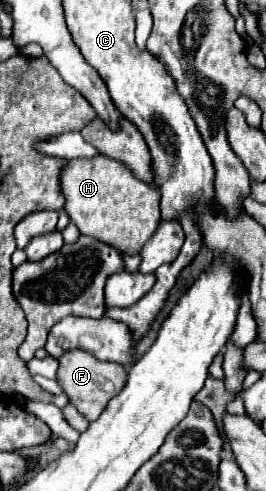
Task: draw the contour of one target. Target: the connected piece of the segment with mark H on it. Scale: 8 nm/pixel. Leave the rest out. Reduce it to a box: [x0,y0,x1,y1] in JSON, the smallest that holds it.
[61,156,161,254]

